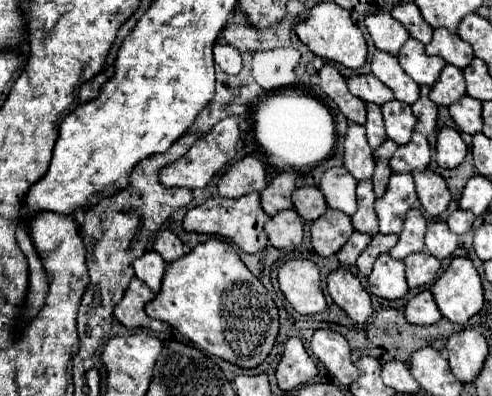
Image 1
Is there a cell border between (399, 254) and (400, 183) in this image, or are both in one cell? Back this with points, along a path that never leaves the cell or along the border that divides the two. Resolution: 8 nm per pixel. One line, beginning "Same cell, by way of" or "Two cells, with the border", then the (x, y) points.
Two cells, with the border (399, 235), (400, 232), (402, 232), (403, 230), (403, 223), (406, 219), (406, 214), (411, 209), (413, 209), (413, 207), (418, 206)

